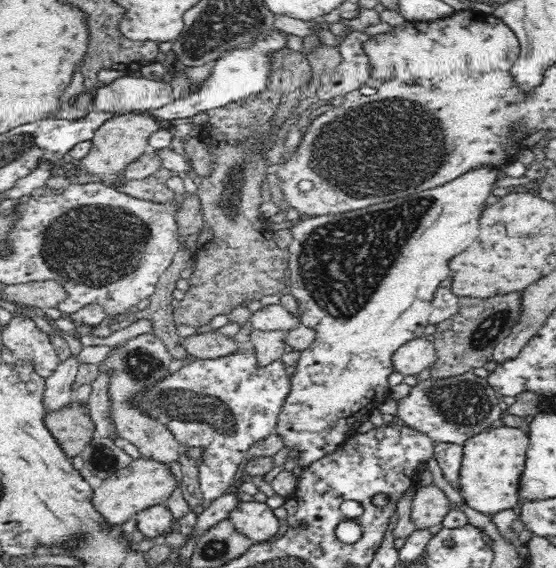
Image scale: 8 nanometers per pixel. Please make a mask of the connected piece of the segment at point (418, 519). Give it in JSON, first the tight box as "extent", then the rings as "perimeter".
{"extent":[411,485,452,529],"perimeter":[[[424,485],[418,489],[412,504],[411,520],[416,529],[442,524],[452,506],[444,489],[438,485]]]}

